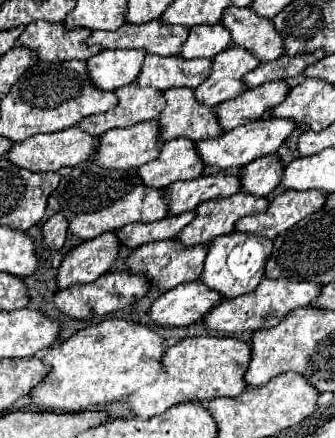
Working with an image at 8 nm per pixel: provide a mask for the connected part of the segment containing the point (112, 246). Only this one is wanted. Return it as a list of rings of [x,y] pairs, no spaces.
[[[113,232],[101,234],[99,238],[87,240],[73,246],[61,260],[57,268],[57,288],[69,288],[75,284],[85,284],[97,280],[115,262],[119,250],[119,240]]]

